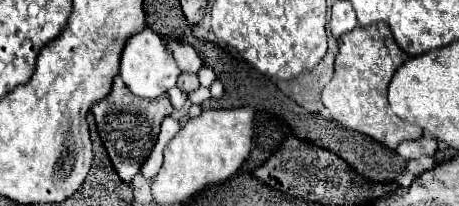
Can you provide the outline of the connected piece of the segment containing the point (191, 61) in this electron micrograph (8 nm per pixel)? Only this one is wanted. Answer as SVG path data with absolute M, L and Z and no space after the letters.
M175 40L167 42L167 46L169 46L169 50L173 52L173 56L175 56L175 60L177 60L179 68L181 68L183 72L197 74L197 72L201 70L201 66L203 66L203 60L197 56L197 52L195 52L193 48L189 48L187 44L175 42Z

